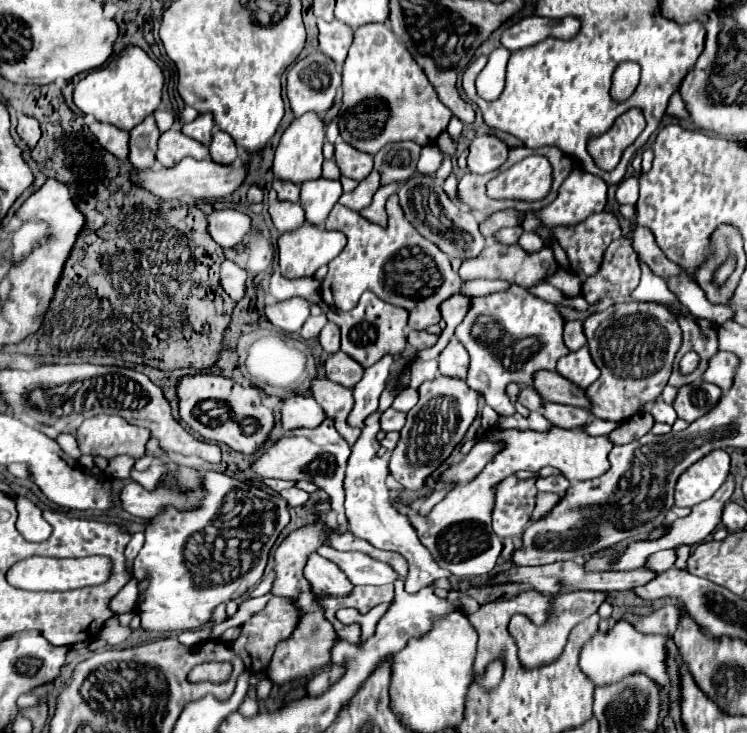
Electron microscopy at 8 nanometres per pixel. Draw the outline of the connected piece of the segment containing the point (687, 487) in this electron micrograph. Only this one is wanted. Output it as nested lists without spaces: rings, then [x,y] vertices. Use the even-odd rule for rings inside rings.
[[[718,449],[714,453],[708,453],[708,457],[702,457],[702,461],[696,461],[696,465],[690,465],[690,469],[686,469],[678,477],[674,493],[676,505],[694,507],[710,499],[724,483],[728,471],[730,471],[730,457],[726,451]]]

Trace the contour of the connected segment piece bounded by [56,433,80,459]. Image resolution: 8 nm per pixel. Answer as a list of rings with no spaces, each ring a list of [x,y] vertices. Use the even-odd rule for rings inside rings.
[[[62,433],[58,439],[58,445],[62,447],[62,451],[64,453],[68,453],[70,457],[74,457],[74,459],[80,459],[80,451],[78,451],[78,445],[76,445],[76,439],[72,437],[72,435],[68,435],[68,433]]]

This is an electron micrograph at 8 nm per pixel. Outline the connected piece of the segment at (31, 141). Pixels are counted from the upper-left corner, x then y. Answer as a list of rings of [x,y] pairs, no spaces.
[[[20,117],[16,131],[28,147],[34,147],[40,139],[40,127],[38,127],[38,121],[34,117]]]

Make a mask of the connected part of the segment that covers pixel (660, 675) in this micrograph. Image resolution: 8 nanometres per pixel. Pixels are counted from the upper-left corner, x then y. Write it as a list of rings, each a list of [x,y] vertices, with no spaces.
[[[618,621],[608,633],[596,633],[580,653],[580,669],[596,683],[596,685],[610,685],[626,675],[632,673],[644,673],[650,679],[658,681],[660,685],[666,685],[668,675],[664,667],[664,657],[666,657],[666,639],[660,635],[642,635],[636,631],[628,621]]]

